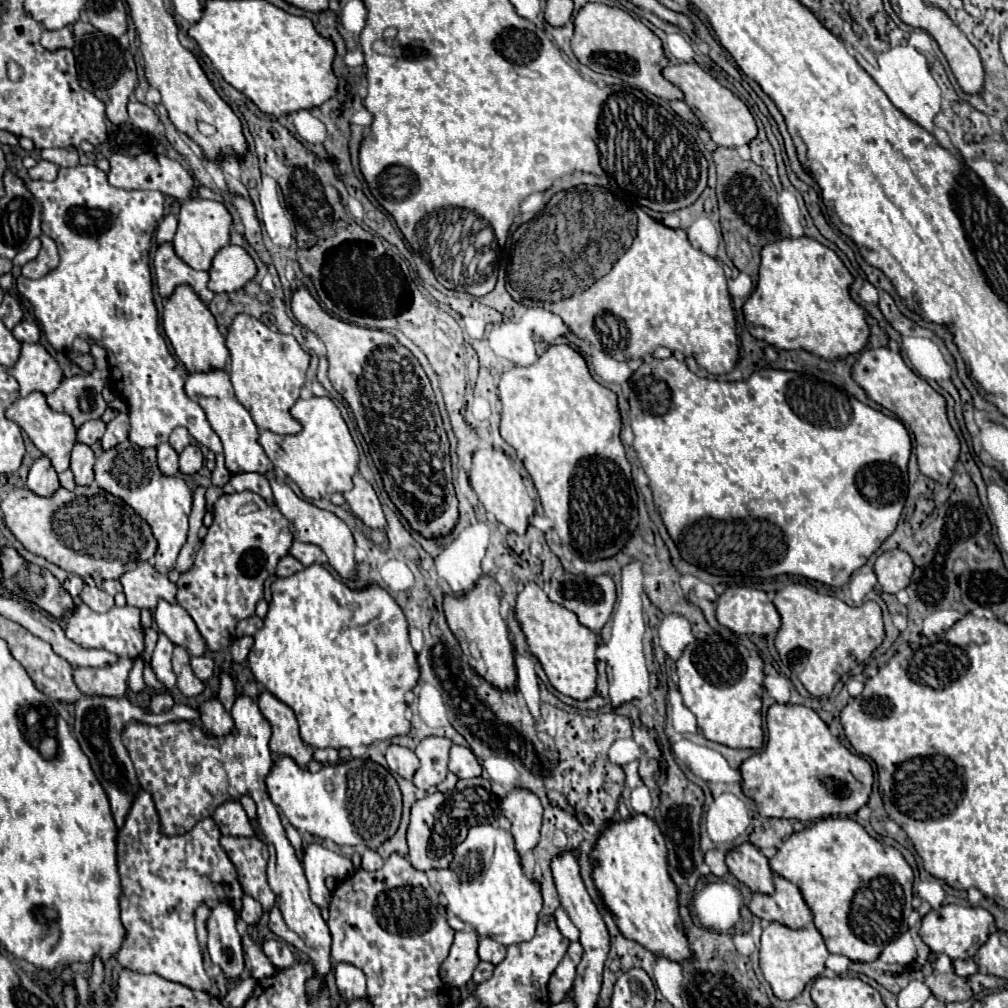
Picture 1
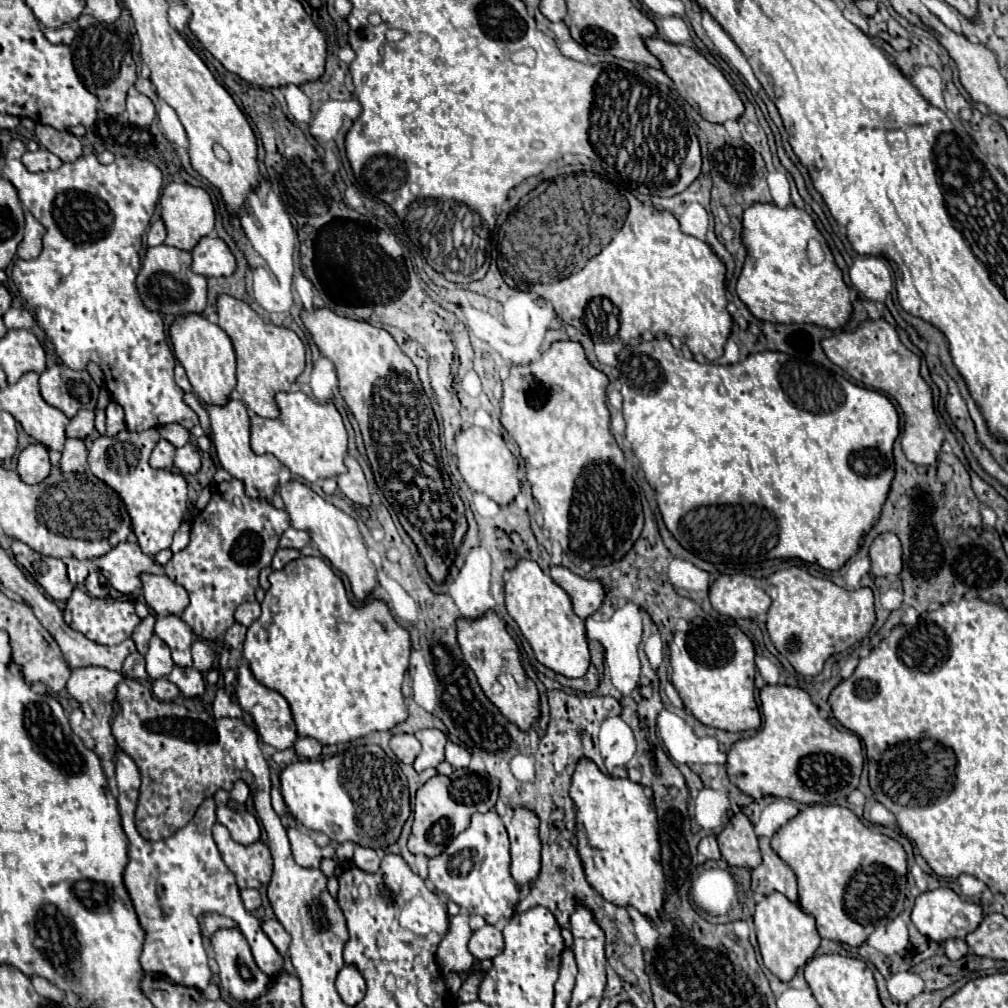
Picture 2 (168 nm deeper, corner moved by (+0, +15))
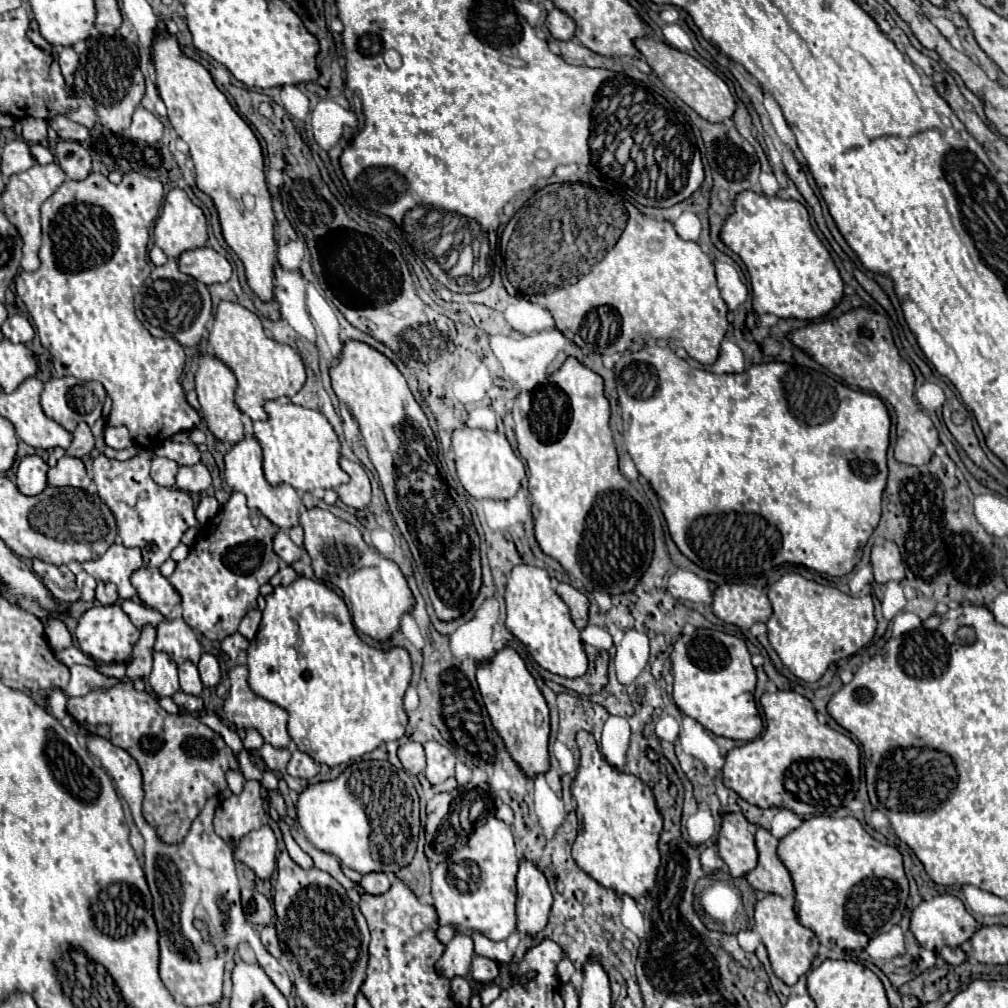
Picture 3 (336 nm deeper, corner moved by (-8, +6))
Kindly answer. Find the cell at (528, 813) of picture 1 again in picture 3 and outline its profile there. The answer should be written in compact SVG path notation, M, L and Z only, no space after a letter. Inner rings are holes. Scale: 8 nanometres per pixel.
M526 858L520 860L516 882L518 882L518 902L516 902L518 930L534 936L548 922L552 892L544 872Z

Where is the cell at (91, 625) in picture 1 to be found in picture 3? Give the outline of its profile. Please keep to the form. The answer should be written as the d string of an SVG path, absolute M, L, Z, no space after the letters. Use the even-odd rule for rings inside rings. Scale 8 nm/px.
M98 604L98 606L88 608L80 616L78 626L76 626L76 640L82 648L82 652L100 662L124 662L124 658L128 658L132 654L132 648L138 642L138 638L140 638L140 630L124 614L120 604L112 604L112 606Z

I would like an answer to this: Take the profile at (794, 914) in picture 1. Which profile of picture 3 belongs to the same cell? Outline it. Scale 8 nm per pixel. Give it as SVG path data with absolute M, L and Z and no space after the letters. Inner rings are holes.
M758 828L756 848L758 848L758 866L746 874L746 880L764 894L794 896L792 876L776 854L778 840L768 830Z

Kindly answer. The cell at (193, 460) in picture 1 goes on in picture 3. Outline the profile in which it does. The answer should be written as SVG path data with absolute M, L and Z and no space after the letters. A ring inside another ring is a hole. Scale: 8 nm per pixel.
M198 462L194 466L180 466L176 476L176 486L184 492L202 492L212 484L212 476L208 468Z

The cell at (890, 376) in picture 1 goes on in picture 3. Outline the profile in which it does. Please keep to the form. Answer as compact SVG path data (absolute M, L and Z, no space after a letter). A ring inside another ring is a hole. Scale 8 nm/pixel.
M858 308L836 320L812 322L806 328L796 330L788 338L808 356L812 356L818 364L828 368L832 374L840 376L846 384L876 394L878 398L888 400L894 406L898 416L898 442L894 448L896 460L910 466L922 466L932 460L934 450L940 446L938 430L914 398L914 372L910 364L900 356L888 320L884 316L866 308Z

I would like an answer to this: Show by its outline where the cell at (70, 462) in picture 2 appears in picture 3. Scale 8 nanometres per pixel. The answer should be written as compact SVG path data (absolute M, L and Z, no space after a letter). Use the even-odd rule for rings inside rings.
M64 456L58 460L54 468L48 470L48 484L50 486L72 486L72 488L88 488L90 476L86 472L86 466L80 458Z

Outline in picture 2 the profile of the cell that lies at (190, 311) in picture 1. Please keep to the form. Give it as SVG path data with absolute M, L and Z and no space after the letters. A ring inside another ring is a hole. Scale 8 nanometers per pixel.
M192 313L182 317L180 321L174 321L170 329L170 339L172 339L174 355L186 369L194 393L206 405L226 405L236 387L236 375L234 375L236 359L228 335L218 325L204 319L202 315Z

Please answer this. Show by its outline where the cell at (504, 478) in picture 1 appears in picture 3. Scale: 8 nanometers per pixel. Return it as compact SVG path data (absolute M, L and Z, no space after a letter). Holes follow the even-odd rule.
M460 428L452 434L452 450L456 460L456 472L464 490L476 498L492 498L492 500L508 500L520 490L520 482L526 476L522 460L514 454L510 442L500 432L472 430Z

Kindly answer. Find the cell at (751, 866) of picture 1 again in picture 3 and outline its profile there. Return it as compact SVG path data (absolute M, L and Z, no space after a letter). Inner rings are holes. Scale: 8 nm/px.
M726 814L718 832L718 852L734 878L758 866L754 826L742 814Z

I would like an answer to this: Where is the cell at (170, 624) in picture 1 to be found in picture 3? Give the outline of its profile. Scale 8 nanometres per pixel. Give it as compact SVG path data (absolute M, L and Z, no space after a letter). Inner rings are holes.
M142 568L132 574L132 586L136 588L142 602L158 610L164 618L172 618L172 608L180 604L176 588L160 574L158 568Z

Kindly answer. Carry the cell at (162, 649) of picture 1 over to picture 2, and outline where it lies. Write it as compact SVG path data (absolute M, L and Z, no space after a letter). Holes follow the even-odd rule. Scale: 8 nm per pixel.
M152 637L150 639L150 649L146 653L146 673L150 677L150 681L162 679L172 671L174 663L170 657L170 649L168 645L164 645L164 641L160 641L160 637Z

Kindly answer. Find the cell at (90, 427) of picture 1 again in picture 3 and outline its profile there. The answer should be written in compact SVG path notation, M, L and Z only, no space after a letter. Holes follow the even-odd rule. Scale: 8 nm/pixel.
M80 422L80 426L74 430L74 440L70 444L70 448L66 450L70 456L76 456L76 458L82 458L86 454L90 454L94 450L94 444L96 444L96 438L92 436L92 430L86 422Z

